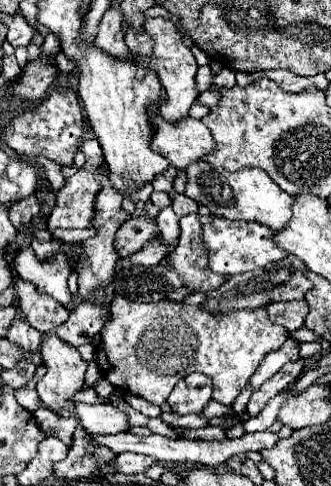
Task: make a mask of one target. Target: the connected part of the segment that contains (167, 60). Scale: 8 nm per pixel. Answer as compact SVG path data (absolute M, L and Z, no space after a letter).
M149 19L145 25L145 31L153 37L155 47L153 47L153 57L143 57L143 55L135 55L135 63L139 73L143 75L147 69L153 69L159 75L159 81L163 85L163 91L167 93L167 101L165 105L161 105L159 113L165 121L169 123L179 123L181 119L185 119L189 115L191 105L195 103L195 99L199 97L197 85L195 85L195 75L197 75L197 61L193 57L193 53L189 51L189 47L183 45L179 31L175 29L175 23L169 19Z

